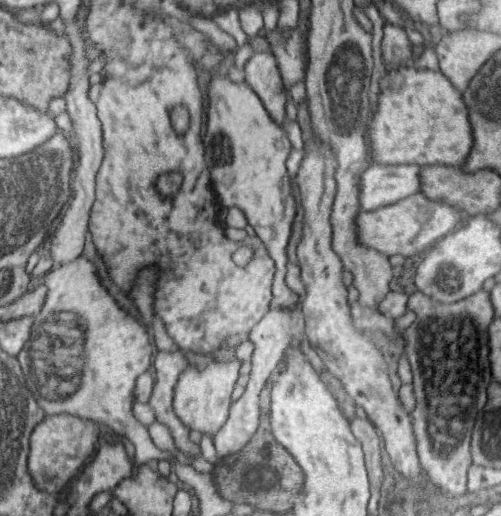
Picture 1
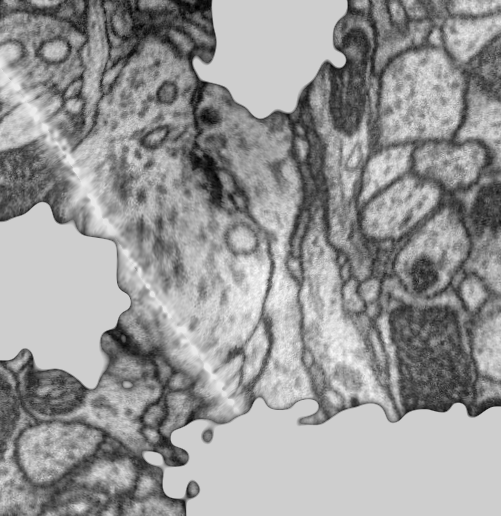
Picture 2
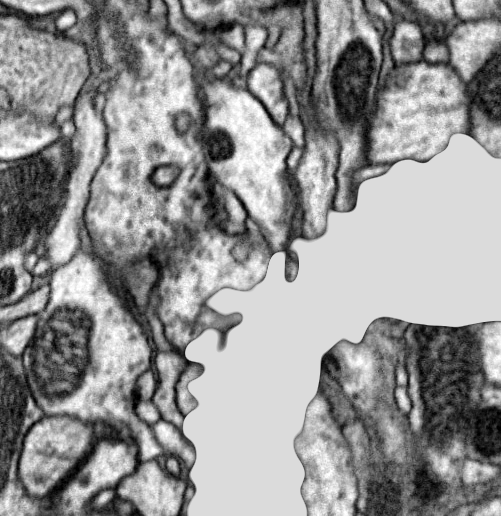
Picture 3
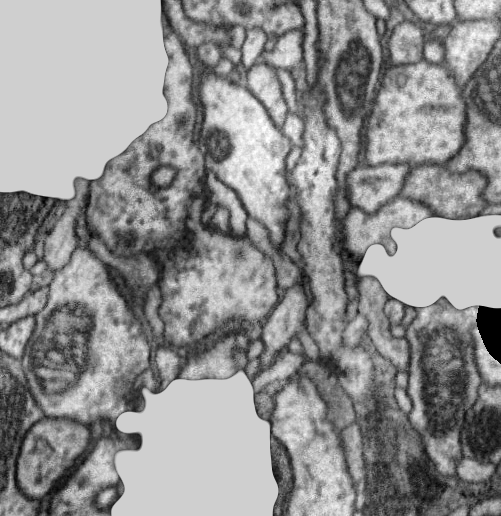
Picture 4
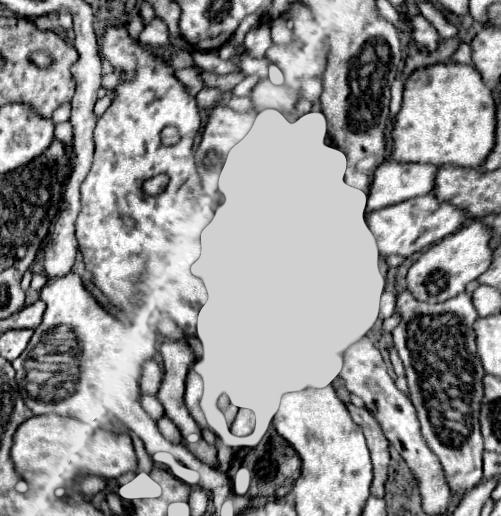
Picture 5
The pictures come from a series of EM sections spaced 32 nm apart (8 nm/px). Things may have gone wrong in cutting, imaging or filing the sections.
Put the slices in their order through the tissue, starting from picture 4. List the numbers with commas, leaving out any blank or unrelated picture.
4, 3, 1, 5, 2

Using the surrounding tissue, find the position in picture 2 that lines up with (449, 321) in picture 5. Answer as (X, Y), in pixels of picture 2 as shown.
(439, 319)

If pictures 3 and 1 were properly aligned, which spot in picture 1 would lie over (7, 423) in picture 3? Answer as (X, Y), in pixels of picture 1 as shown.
(11, 423)

